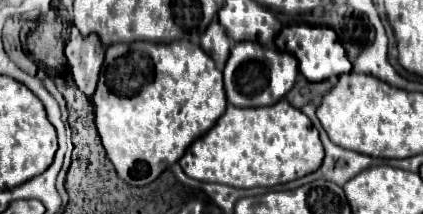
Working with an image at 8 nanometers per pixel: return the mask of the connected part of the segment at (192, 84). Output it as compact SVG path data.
M171 40L109 46L93 94L93 106L101 142L117 174L131 186L147 186L157 180L163 170L173 166L197 138L213 128L225 112L227 100L221 70L217 70L211 56L189 40Z

